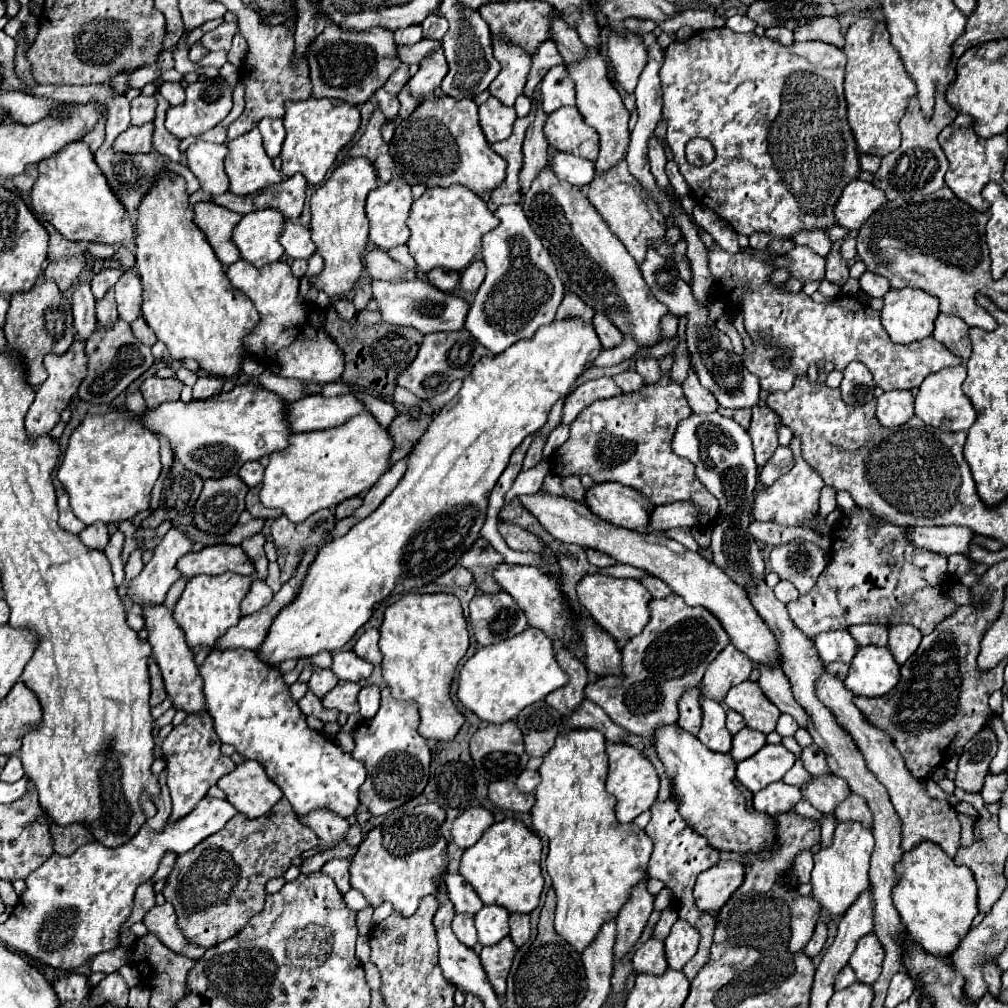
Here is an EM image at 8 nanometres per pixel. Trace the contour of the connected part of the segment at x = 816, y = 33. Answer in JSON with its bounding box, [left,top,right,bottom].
[794,16,844,48]

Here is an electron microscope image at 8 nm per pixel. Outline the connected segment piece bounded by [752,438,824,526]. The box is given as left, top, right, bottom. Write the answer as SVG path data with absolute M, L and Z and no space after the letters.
M792 438L790 448L792 448L792 454L794 454L794 468L788 474L784 474L782 478L778 478L774 486L764 488L756 496L756 502L754 502L754 508L752 508L752 518L754 520L764 520L764 522L772 520L780 526L802 526L804 522L812 520L818 514L818 496L820 496L820 490L822 490L824 482L804 462L804 458L800 454L800 440L798 438Z

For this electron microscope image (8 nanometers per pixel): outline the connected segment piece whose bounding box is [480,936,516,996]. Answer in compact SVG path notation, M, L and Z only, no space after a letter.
M510 936L502 938L494 946L484 946L480 952L482 966L498 996L504 996L504 992L506 992L506 978L508 978L514 954L516 954L516 946L512 944Z

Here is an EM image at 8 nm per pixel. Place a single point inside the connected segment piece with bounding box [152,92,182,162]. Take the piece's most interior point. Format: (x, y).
(166, 143)

